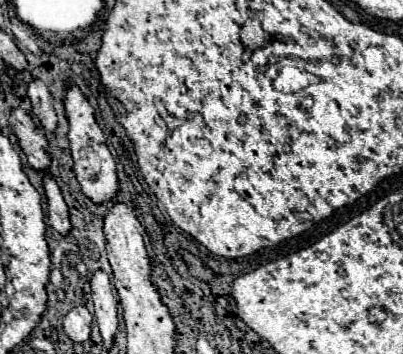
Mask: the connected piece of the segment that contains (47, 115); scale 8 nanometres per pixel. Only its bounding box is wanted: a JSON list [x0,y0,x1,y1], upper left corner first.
[28,80,56,130]

